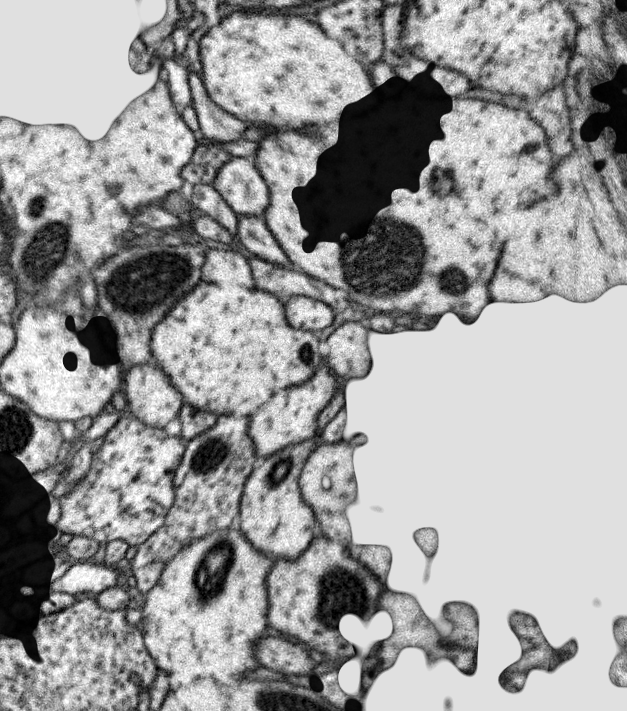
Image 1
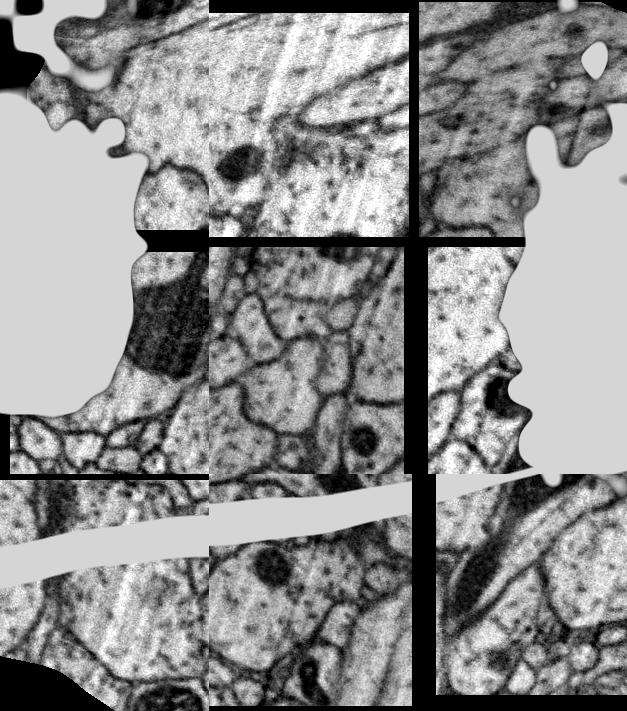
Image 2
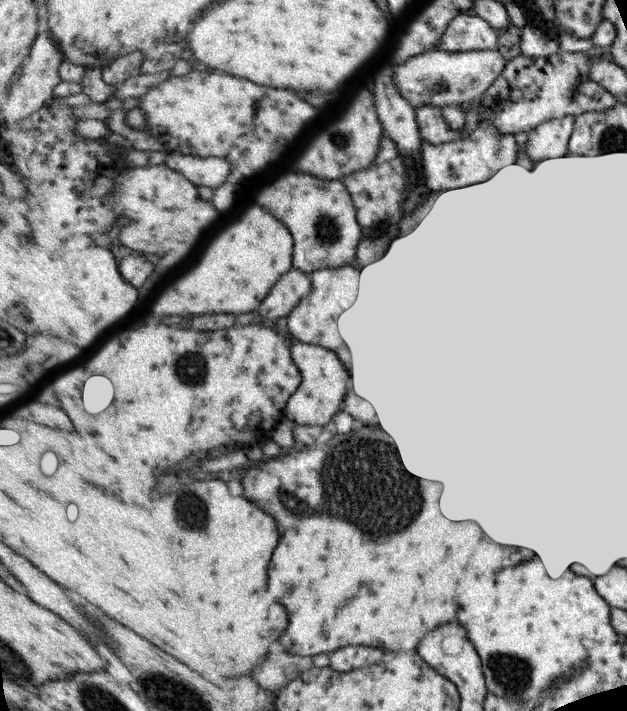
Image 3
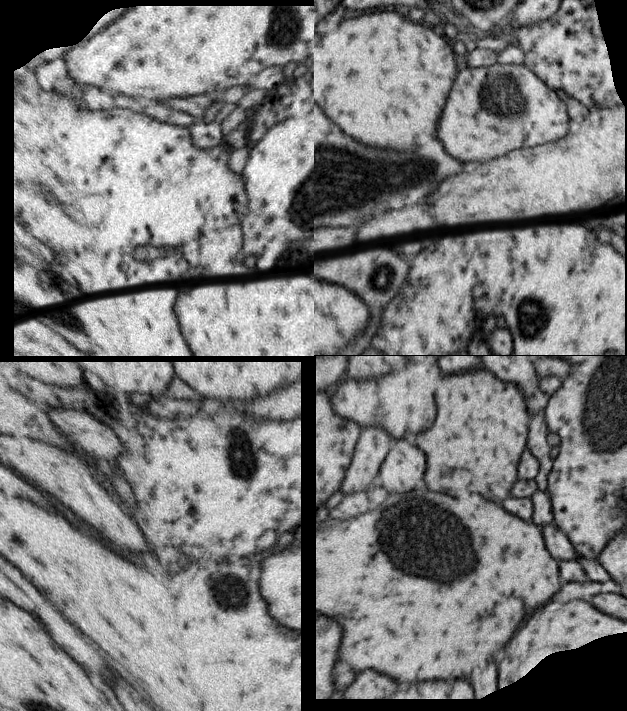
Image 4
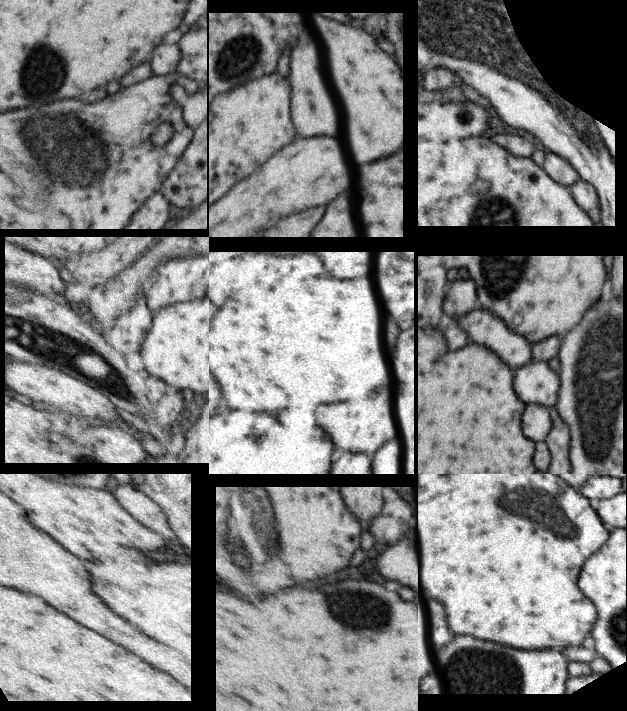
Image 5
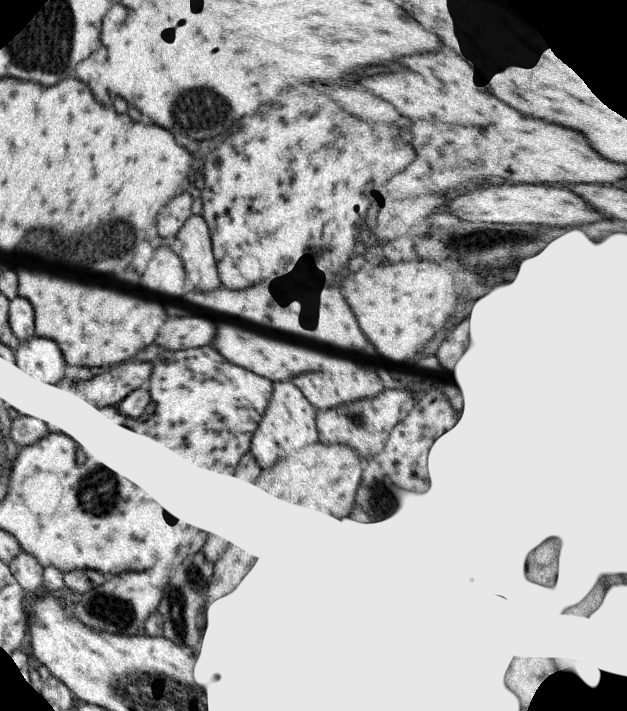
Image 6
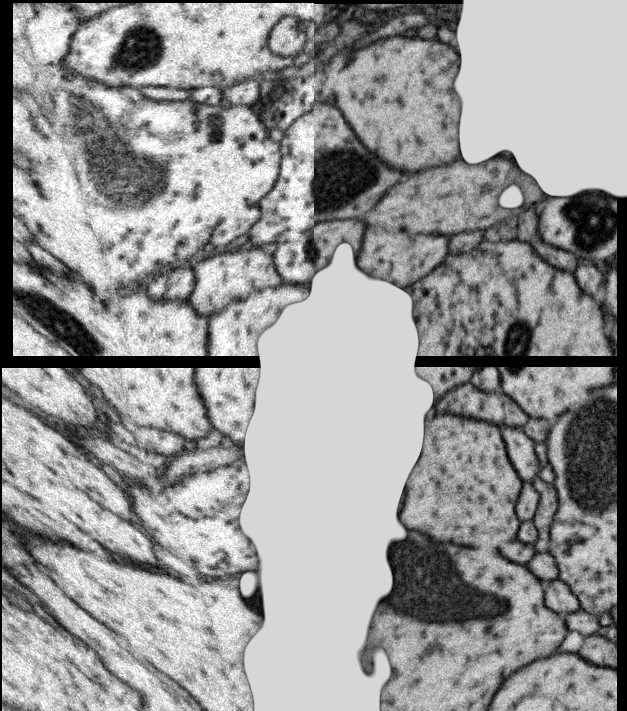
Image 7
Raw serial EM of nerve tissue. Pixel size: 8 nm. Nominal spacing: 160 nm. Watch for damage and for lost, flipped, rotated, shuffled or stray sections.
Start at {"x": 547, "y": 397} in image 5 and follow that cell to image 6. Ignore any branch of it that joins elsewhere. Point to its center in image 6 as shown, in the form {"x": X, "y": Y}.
{"x": 36, "y": 362}

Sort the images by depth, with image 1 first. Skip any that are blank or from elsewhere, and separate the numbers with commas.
1, 3, 2, 4, 7, 6, 5

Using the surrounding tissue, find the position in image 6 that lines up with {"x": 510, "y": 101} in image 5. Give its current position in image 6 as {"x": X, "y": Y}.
{"x": 82, "y": 617}

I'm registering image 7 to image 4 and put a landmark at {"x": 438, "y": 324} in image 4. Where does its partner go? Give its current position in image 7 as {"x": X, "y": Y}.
{"x": 428, "y": 339}

